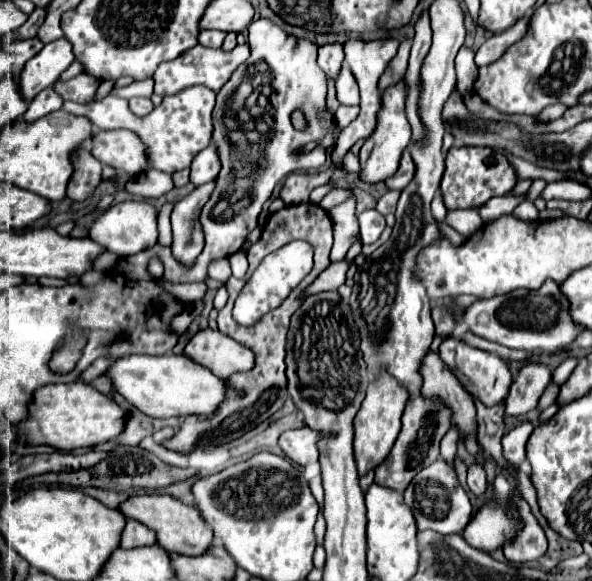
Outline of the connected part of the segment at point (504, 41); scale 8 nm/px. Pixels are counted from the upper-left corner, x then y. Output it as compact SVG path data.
M529 16L521 18L521 20L519 20L515 26L511 26L509 30L501 32L501 34L495 34L495 36L491 36L489 40L485 40L485 42L481 44L481 48L477 50L477 54L475 54L477 66L487 66L487 64L495 62L495 60L503 54L503 50L507 50L507 46L515 44L517 40L521 40L521 38L527 34L527 28L529 28Z

